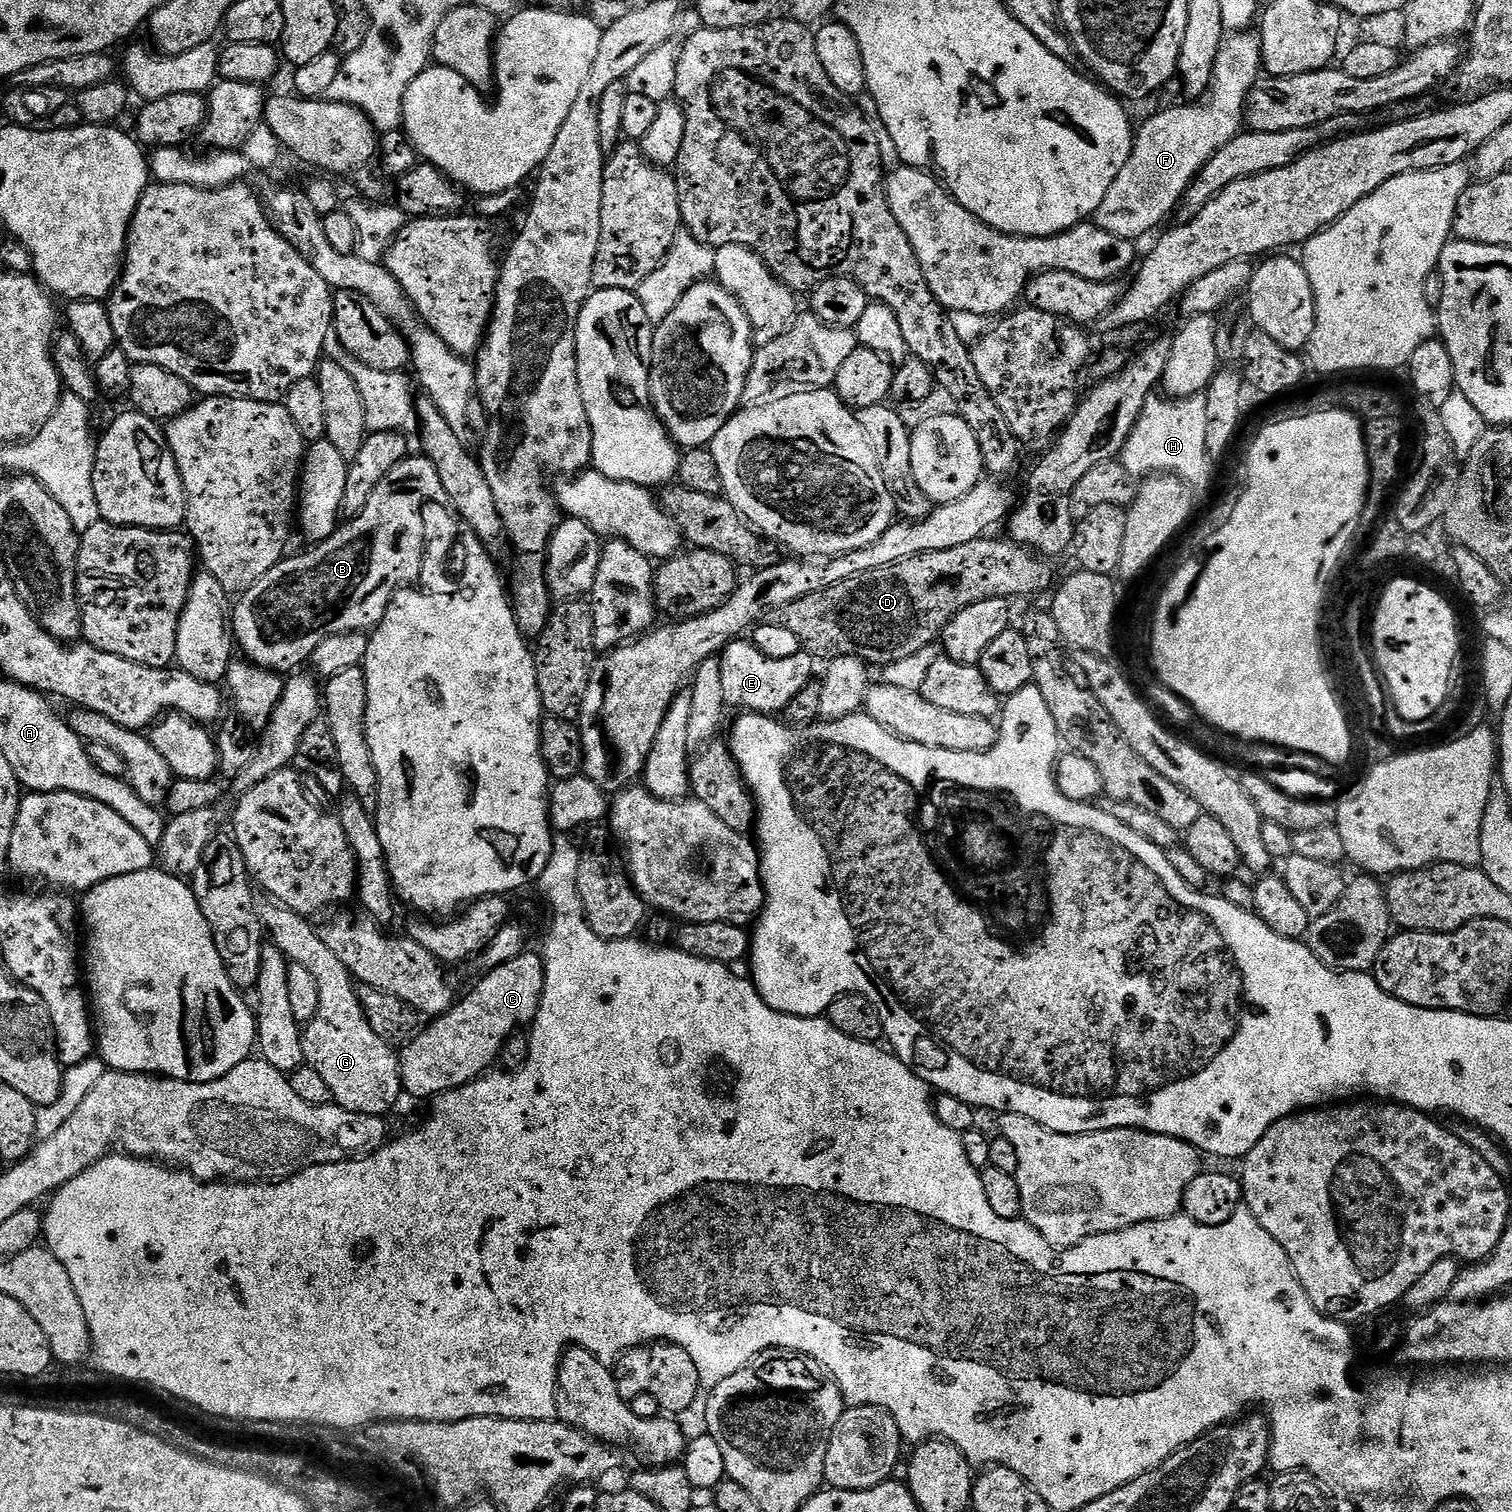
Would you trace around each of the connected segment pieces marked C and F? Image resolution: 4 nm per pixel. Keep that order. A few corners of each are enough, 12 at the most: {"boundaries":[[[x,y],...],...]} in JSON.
{"boundaries":[[[543,955],[487,969],[403,1045],[407,1095],[480,1079],[544,993]],[[1255,31],[1229,35],[1199,102],[1139,125],[1097,226],[1136,242],[1245,127]]]}

